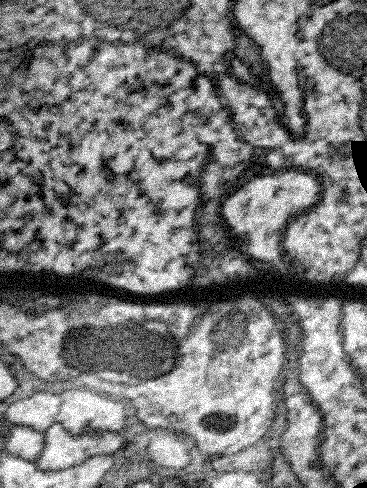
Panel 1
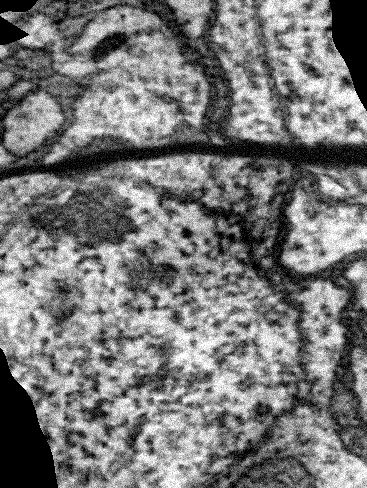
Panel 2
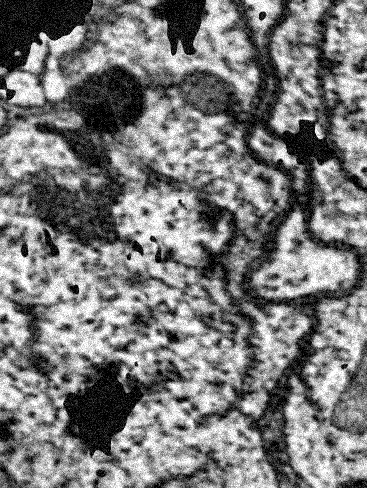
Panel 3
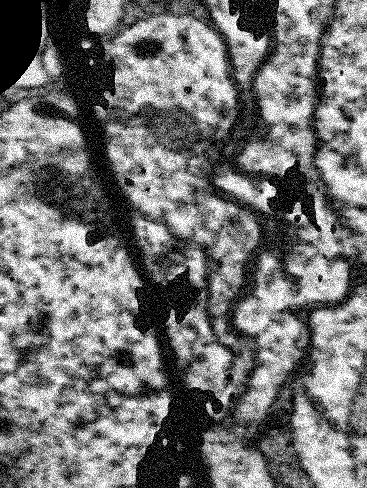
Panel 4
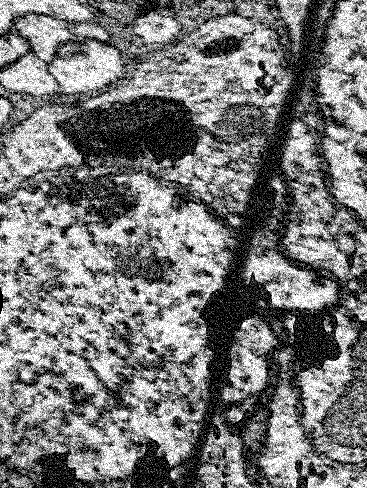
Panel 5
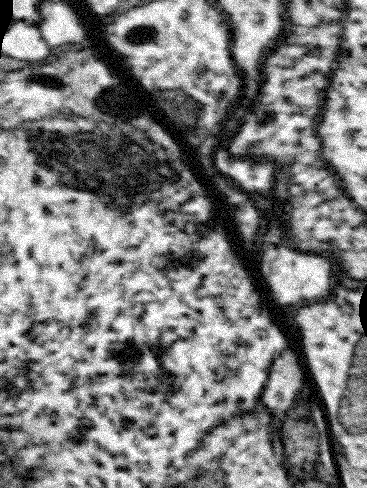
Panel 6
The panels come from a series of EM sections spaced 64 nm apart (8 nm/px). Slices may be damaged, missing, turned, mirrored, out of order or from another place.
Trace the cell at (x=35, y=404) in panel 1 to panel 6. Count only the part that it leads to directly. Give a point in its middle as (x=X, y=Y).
(x=23, y=42)

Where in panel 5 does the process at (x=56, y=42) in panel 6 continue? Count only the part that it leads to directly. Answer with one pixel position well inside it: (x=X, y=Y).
(x=82, y=69)

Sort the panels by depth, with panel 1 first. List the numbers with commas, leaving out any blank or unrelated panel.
1, 5, 2, 3, 4, 6

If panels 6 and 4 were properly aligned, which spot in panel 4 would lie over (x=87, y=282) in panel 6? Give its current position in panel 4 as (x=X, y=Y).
(x=77, y=287)

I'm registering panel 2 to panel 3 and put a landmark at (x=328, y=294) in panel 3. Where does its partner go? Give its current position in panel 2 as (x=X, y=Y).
(x=356, y=255)

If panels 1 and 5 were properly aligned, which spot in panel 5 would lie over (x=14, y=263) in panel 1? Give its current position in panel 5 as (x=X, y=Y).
(x=57, y=289)

